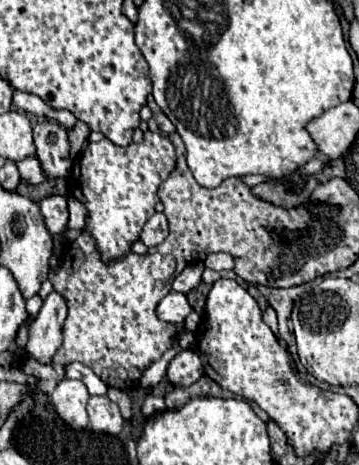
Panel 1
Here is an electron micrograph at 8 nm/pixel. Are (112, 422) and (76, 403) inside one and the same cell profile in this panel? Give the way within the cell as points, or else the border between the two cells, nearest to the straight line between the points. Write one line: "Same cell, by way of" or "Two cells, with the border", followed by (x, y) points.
Two cells, with the border (88, 428), (89, 416), (87, 413), (87, 403), (89, 400), (89, 395)

